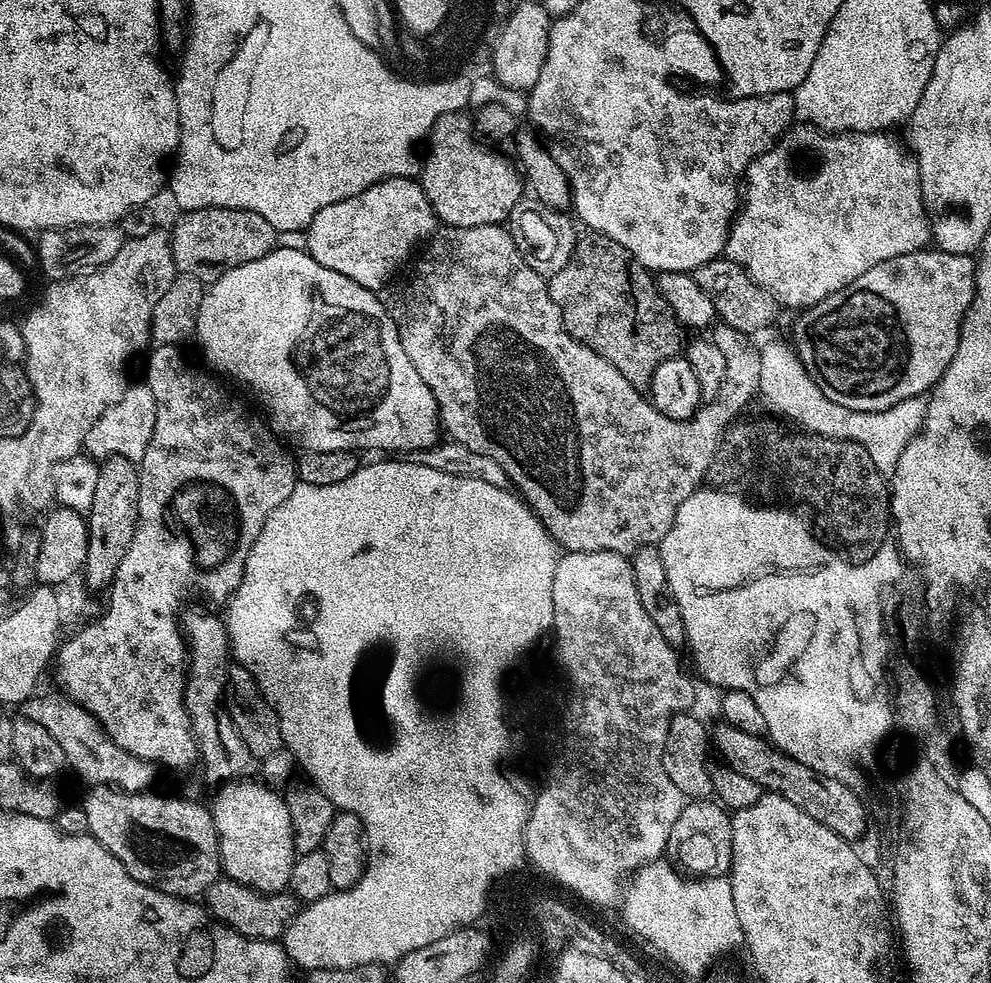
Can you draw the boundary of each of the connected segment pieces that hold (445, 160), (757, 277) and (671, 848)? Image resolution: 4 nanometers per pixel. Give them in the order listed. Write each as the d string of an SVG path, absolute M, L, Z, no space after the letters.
M449 110L446 115L440 116L427 137L428 153L423 153L422 163L418 168L418 182L434 210L437 221L441 225L453 228L454 226L486 226L507 221L508 213L514 205L521 203L524 184L517 169L513 168L496 153L487 148L478 134L477 127L471 115L464 112Z
M796 126L784 133L776 145L756 156L744 169L742 177L742 203L732 221L728 232L728 241L724 243L723 255L746 270L748 277L758 286L762 286L776 297L781 305L795 310L812 307L822 302L830 294L850 286L866 270L878 266L895 256L919 252L929 247L932 240L932 225L924 211L924 199L920 197L920 171L915 159L907 151L900 149L900 144L887 131L879 132L821 132L811 126Z
M712 798L685 803L682 814L678 814L678 822L674 822L670 830L666 852L693 877L725 875L732 867L732 818L729 809Z

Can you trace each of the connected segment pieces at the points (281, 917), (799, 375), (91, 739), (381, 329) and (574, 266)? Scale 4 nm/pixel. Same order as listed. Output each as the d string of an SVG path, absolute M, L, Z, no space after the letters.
M227 878L210 882L202 894L202 904L213 920L218 920L238 934L252 940L276 940L283 937L284 929L298 911L298 901L287 891L259 892L245 884L239 884Z
M768 342L760 348L761 377L759 393L777 410L798 423L803 431L818 436L833 437L835 440L858 441L866 447L874 466L885 476L890 476L897 468L902 450L909 444L910 438L920 432L925 421L928 399L925 395L904 399L896 403L893 409L885 412L864 412L839 406L826 397L821 388L810 378L803 361L796 355L795 349L782 342Z
M33 694L24 701L22 715L30 718L30 722L38 722L38 726L42 726L54 737L54 742L62 746L67 767L73 768L85 780L85 785L107 784L122 792L142 792L155 785L152 783L156 780L157 765L139 760L118 747L82 706L78 706L63 694L40 695Z
M276 248L254 262L246 262L242 266L231 268L229 272L221 272L211 281L210 287L204 293L202 310L198 310L195 339L200 340L200 348L208 359L207 367L221 377L229 376L230 379L245 384L256 395L257 402L268 411L267 419L273 433L281 437L289 436L294 443L301 444L301 449L317 452L373 448L374 451L380 452L376 454L411 454L418 450L426 450L437 444L442 436L436 399L434 394L430 394L430 386L426 386L426 382L418 378L418 370L414 370L410 358L406 358L406 350L402 350L398 330L390 318L385 301L376 296L379 295L373 289L358 286L358 282L350 282L346 274L338 274L338 270L326 270L326 266L318 263L307 250Z
M585 231L570 254L570 262L548 280L550 298L562 310L564 329L590 346L635 388L643 389L662 362L682 348L682 325L656 288L647 268L640 267L614 238Z

